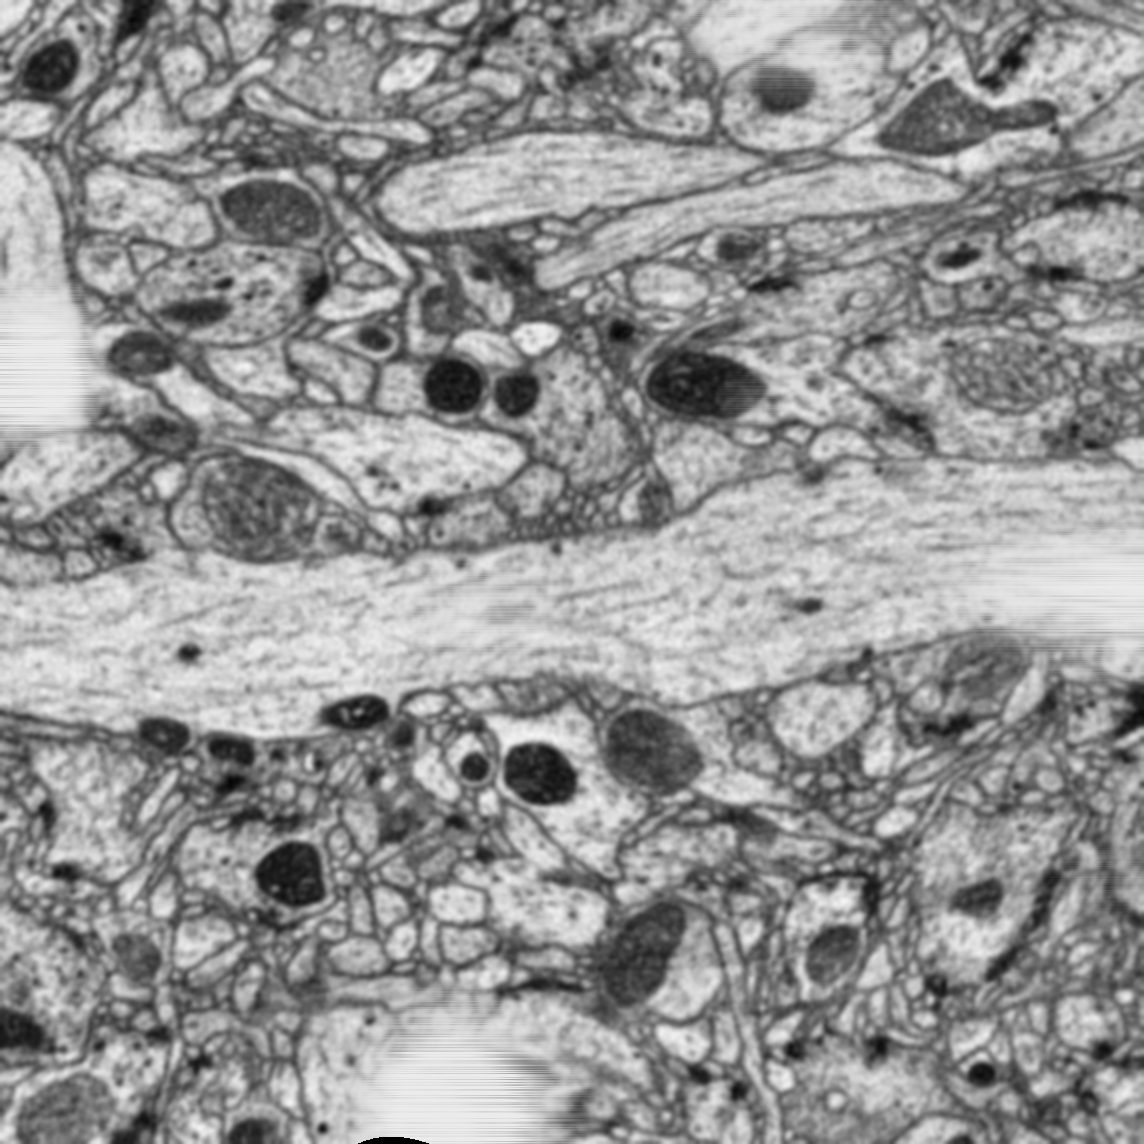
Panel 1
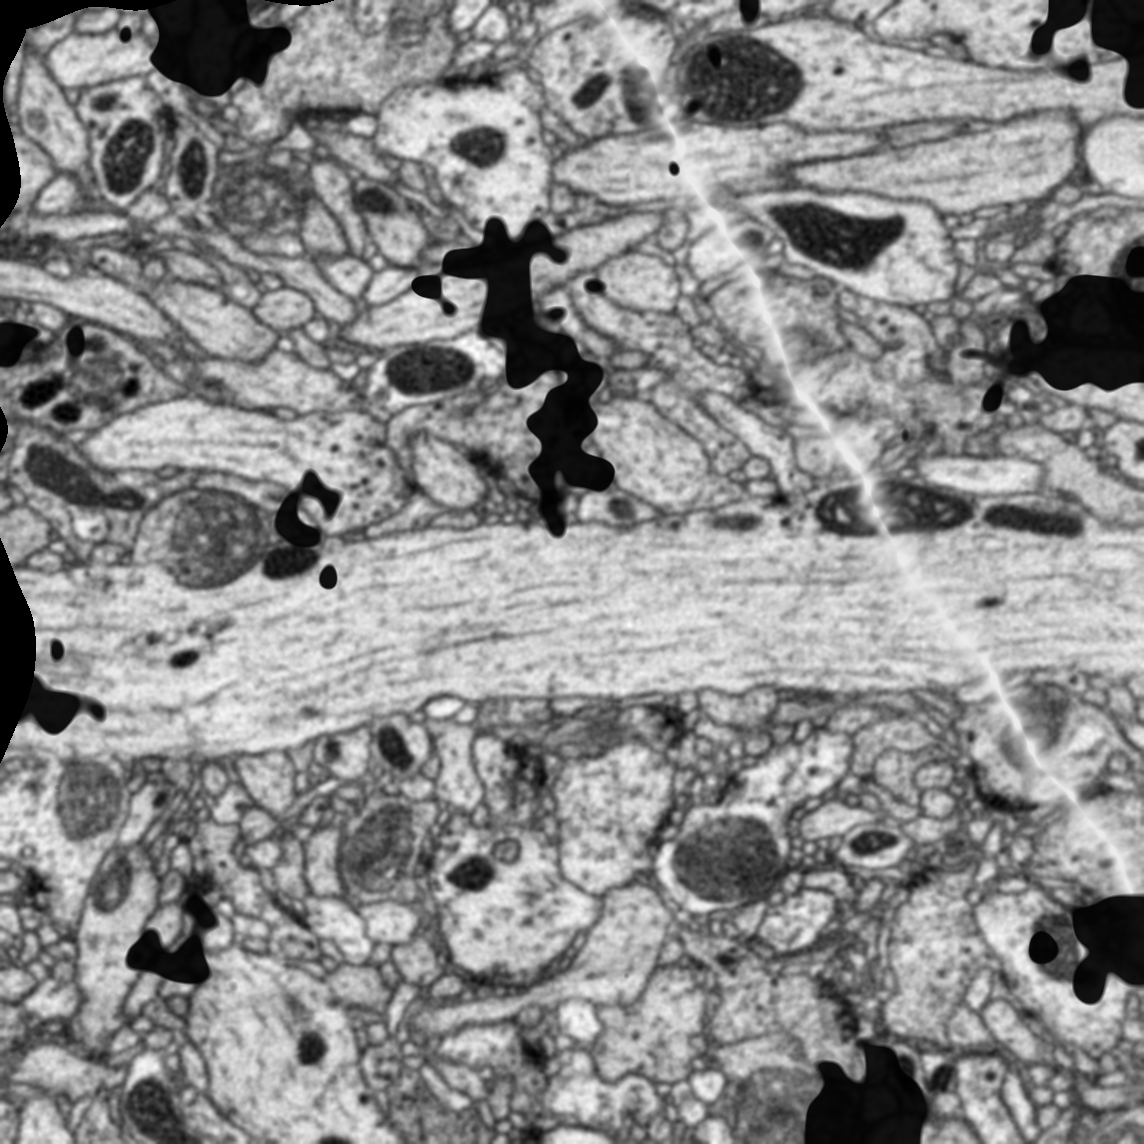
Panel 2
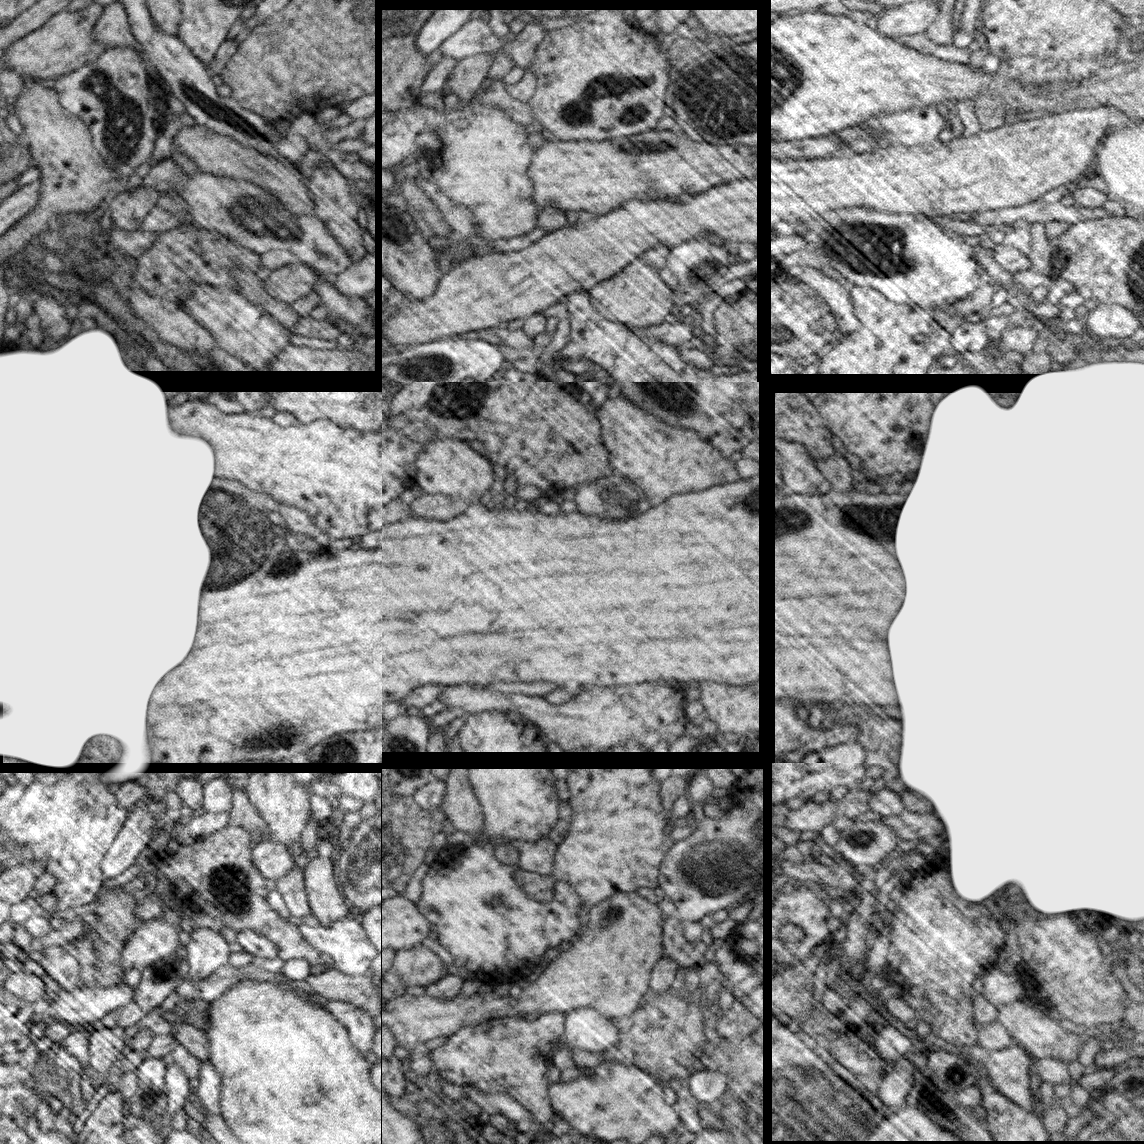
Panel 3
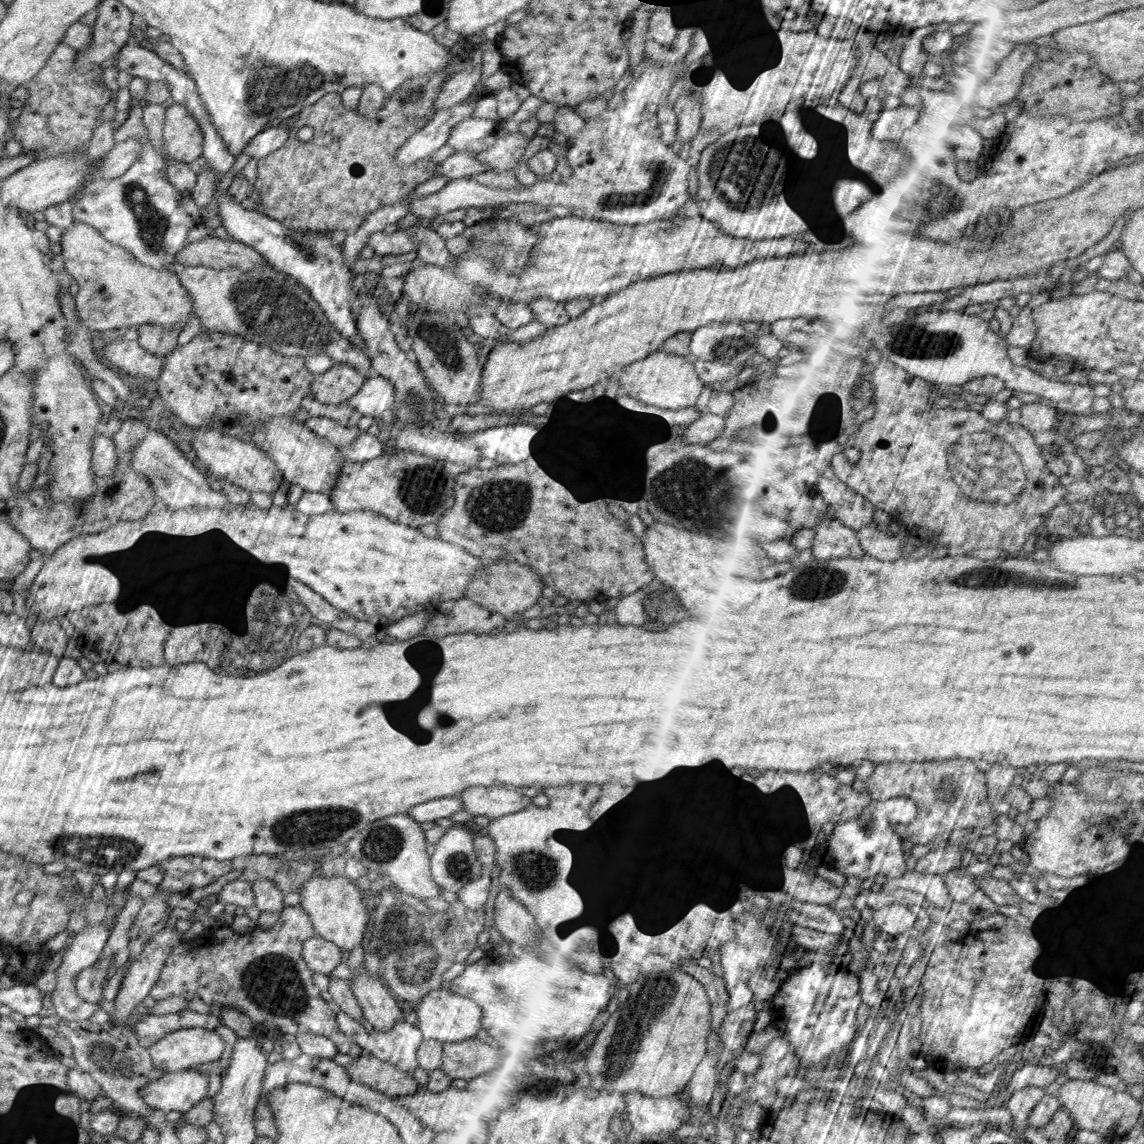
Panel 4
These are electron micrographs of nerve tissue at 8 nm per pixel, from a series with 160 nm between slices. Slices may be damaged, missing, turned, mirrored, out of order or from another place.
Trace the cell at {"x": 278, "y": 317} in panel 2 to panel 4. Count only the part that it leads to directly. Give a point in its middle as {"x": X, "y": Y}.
{"x": 341, "y": 383}

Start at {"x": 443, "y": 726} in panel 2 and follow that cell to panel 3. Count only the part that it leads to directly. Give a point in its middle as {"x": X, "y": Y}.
{"x": 460, "y": 804}

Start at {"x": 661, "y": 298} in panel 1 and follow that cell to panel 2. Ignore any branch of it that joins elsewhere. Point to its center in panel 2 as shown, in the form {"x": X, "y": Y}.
{"x": 641, "y": 282}

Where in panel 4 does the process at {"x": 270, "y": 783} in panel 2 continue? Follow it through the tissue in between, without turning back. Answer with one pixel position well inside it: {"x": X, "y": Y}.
{"x": 336, "y": 905}

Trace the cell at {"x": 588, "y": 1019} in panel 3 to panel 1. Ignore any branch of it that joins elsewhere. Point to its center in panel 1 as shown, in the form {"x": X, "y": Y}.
{"x": 690, "y": 1043}

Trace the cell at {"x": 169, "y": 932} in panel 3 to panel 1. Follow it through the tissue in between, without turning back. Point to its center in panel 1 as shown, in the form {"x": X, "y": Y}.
{"x": 195, "y": 940}

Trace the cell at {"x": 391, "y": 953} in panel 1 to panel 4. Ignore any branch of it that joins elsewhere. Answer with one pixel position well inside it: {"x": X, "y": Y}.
{"x": 399, "y": 1046}

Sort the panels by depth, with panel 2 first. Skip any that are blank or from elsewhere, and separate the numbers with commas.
2, 3, 4, 1

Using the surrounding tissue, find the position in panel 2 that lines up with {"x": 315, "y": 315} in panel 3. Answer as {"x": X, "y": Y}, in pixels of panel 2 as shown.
{"x": 326, "y": 332}

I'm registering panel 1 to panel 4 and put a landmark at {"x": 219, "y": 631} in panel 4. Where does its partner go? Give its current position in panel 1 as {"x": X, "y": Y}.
{"x": 225, "y": 516}

